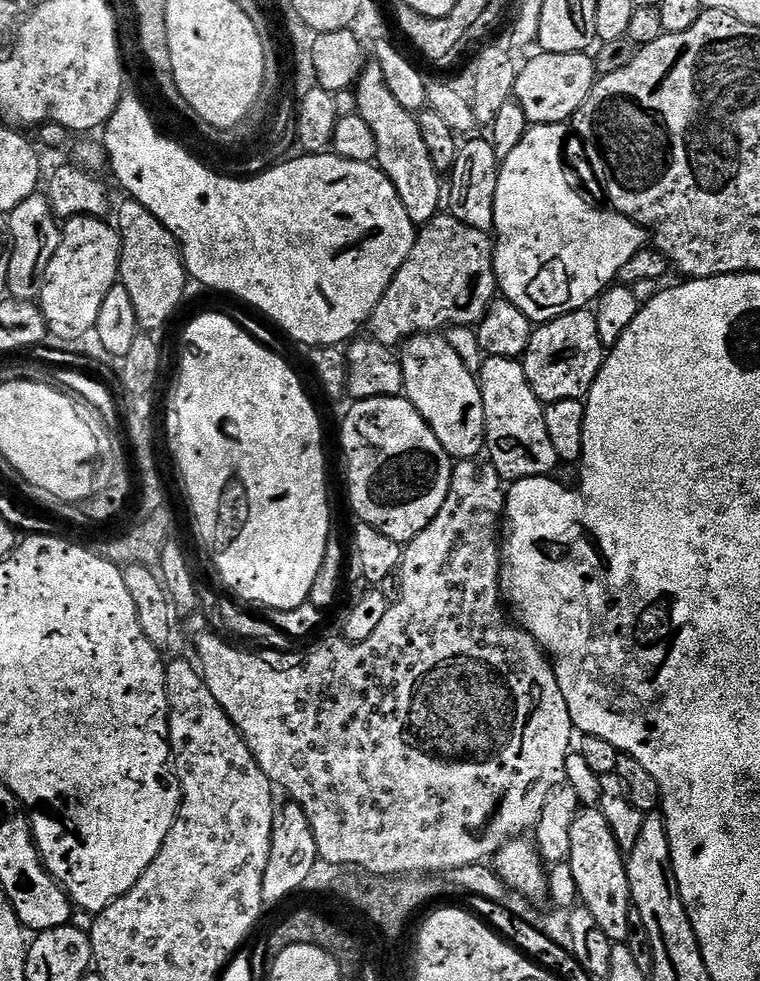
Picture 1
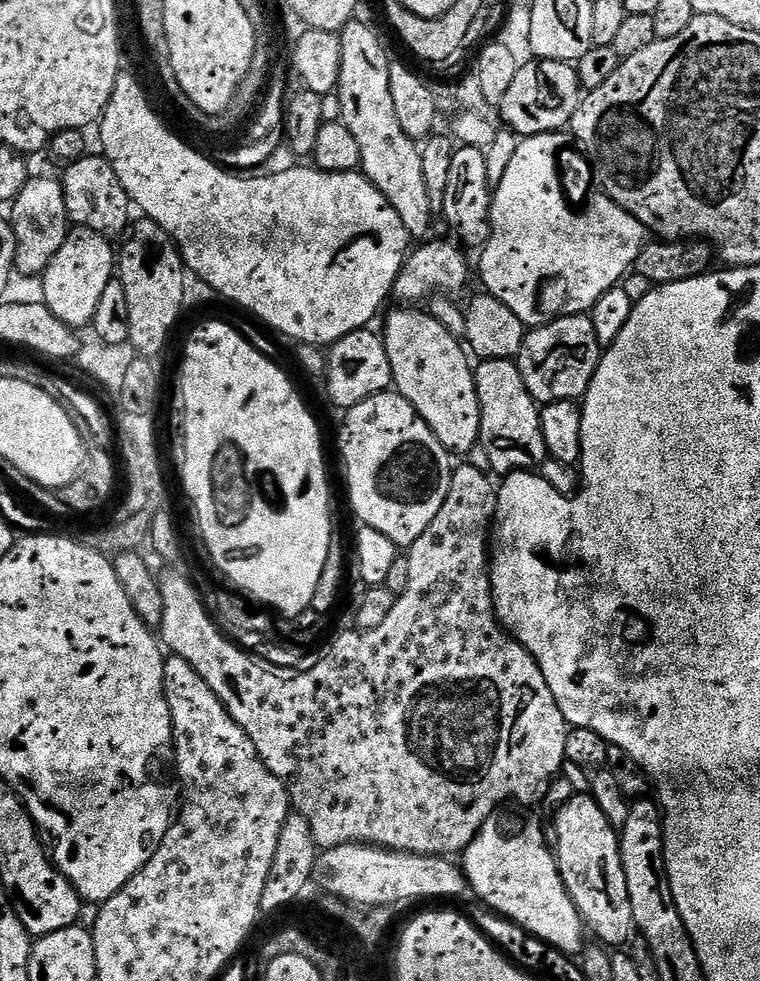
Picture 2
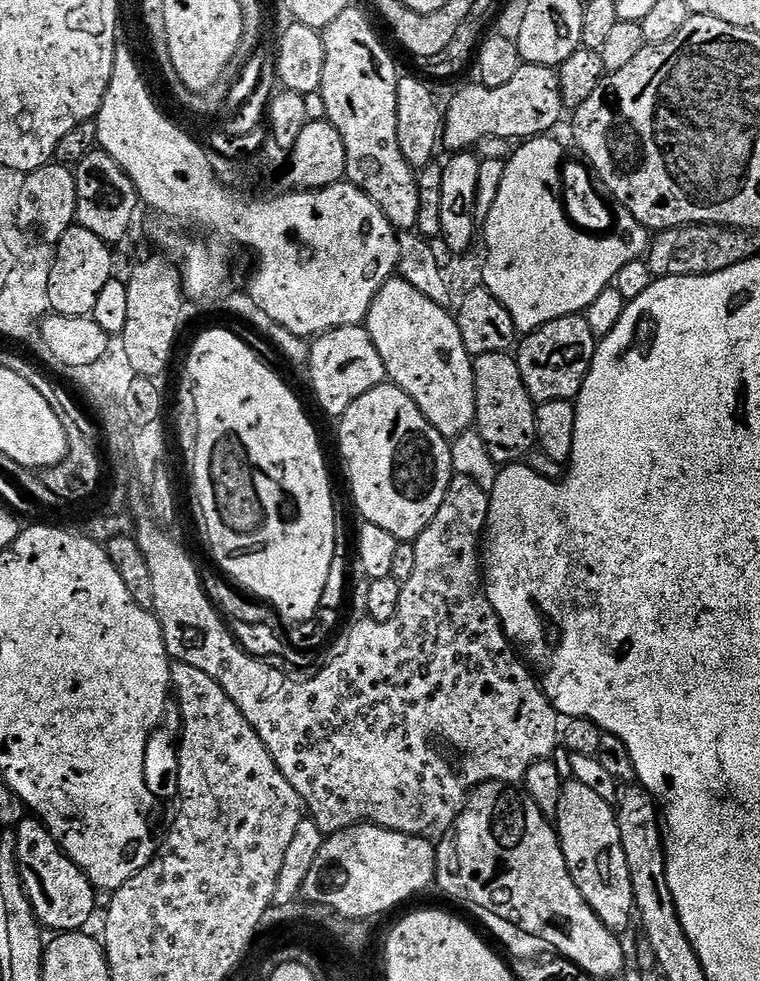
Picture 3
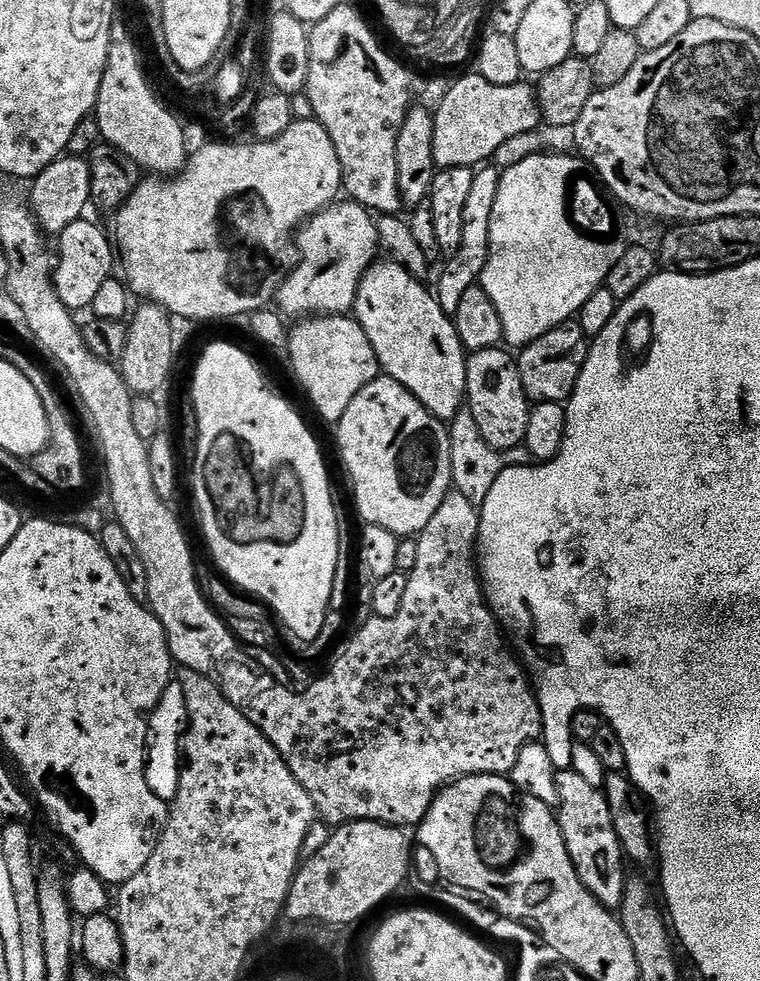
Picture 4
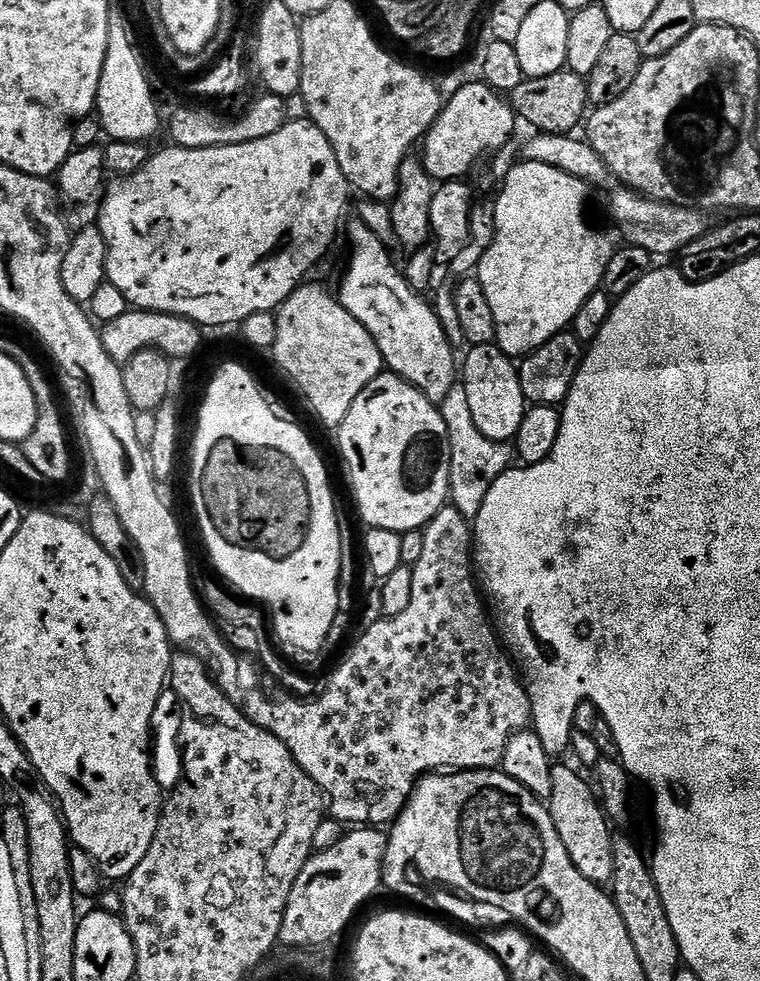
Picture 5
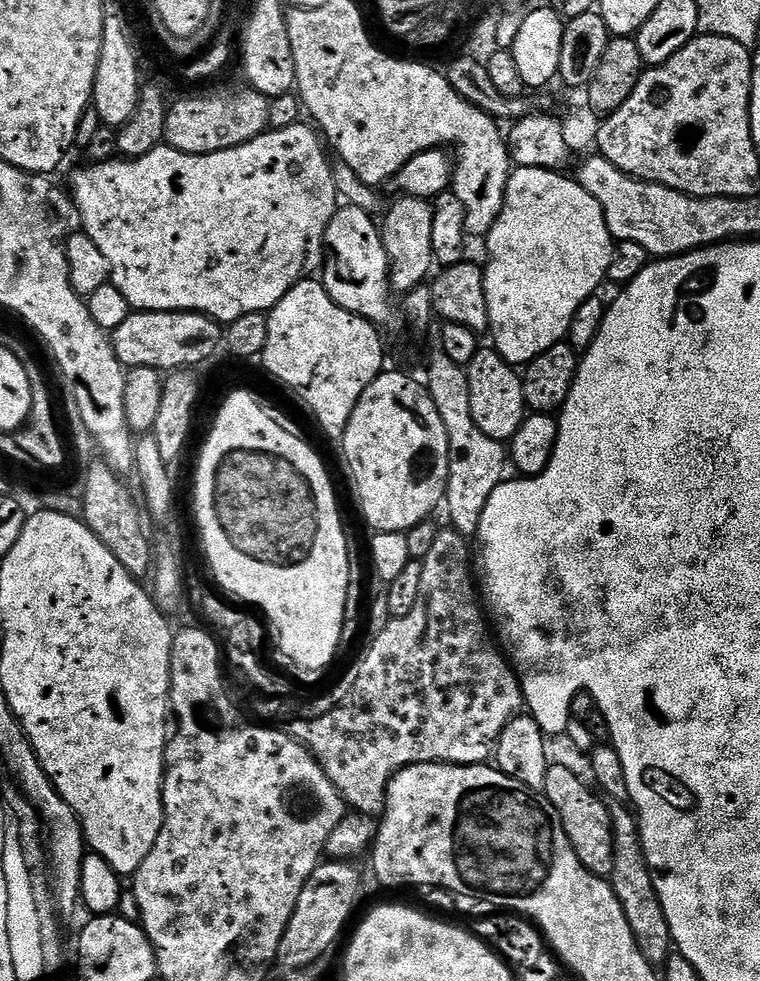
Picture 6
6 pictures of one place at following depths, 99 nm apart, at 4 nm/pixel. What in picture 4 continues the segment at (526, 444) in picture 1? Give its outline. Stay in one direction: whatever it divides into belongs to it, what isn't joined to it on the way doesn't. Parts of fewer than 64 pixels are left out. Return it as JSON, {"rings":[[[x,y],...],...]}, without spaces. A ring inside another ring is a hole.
{"rings":[[[500,346],[482,349],[468,356],[466,408],[474,414],[474,422],[478,422],[478,430],[489,446],[507,450],[523,445],[532,408],[522,386],[519,363],[511,351],[502,349]]]}

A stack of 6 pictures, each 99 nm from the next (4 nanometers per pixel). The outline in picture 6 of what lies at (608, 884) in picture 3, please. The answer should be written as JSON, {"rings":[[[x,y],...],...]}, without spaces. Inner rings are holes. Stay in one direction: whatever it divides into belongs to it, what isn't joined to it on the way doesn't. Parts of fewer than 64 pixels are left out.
{"rings":[[[565,766],[549,767],[542,792],[554,806],[566,830],[566,838],[570,838],[570,846],[574,854],[578,854],[582,866],[595,876],[608,878],[614,870],[614,843],[611,842],[611,816],[606,806]]]}

